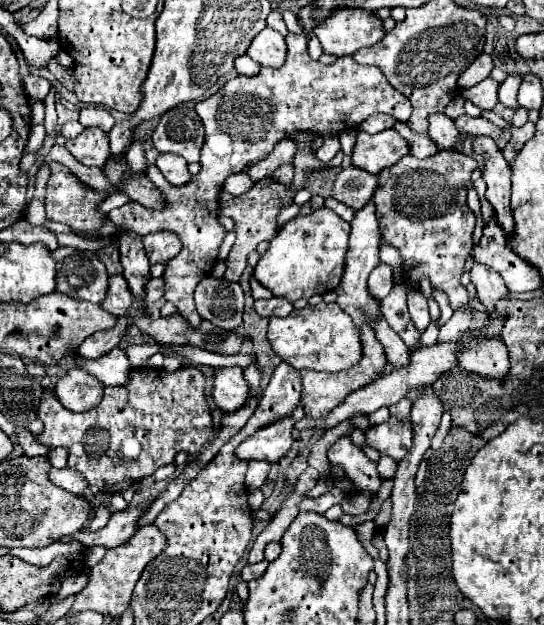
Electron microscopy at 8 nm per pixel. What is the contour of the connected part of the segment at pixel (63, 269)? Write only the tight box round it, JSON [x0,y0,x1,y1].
[52,247,108,303]

